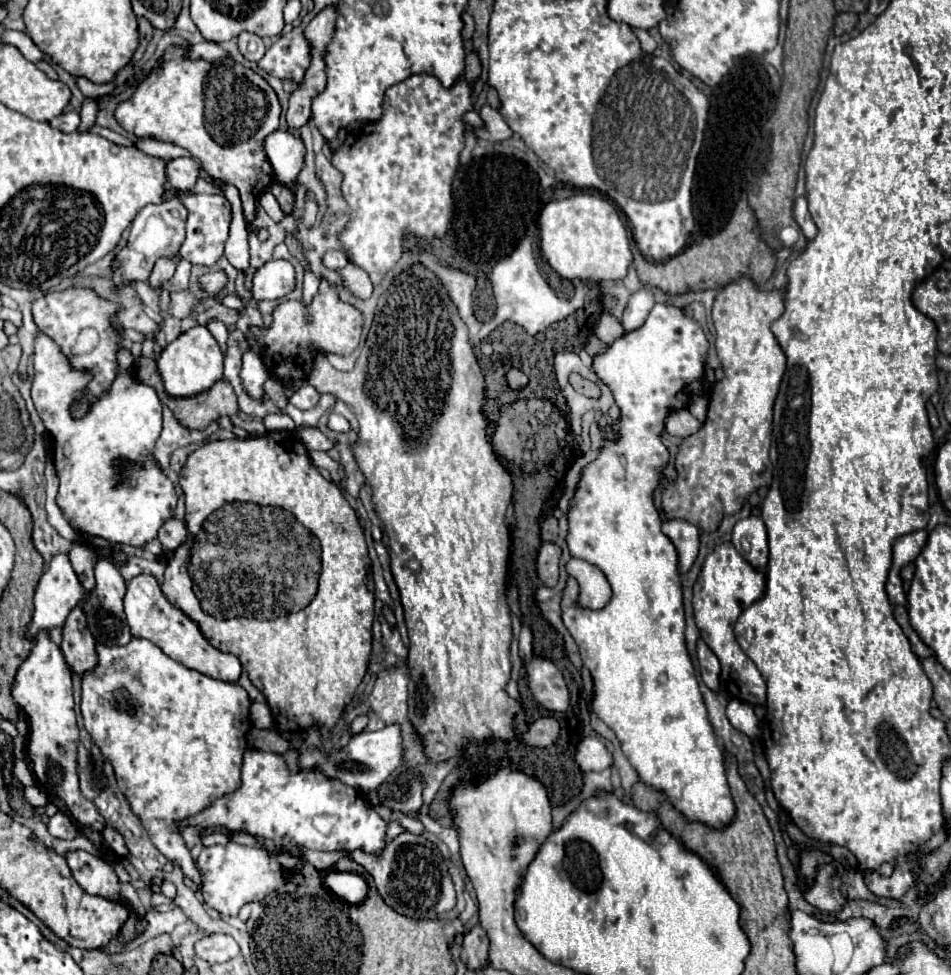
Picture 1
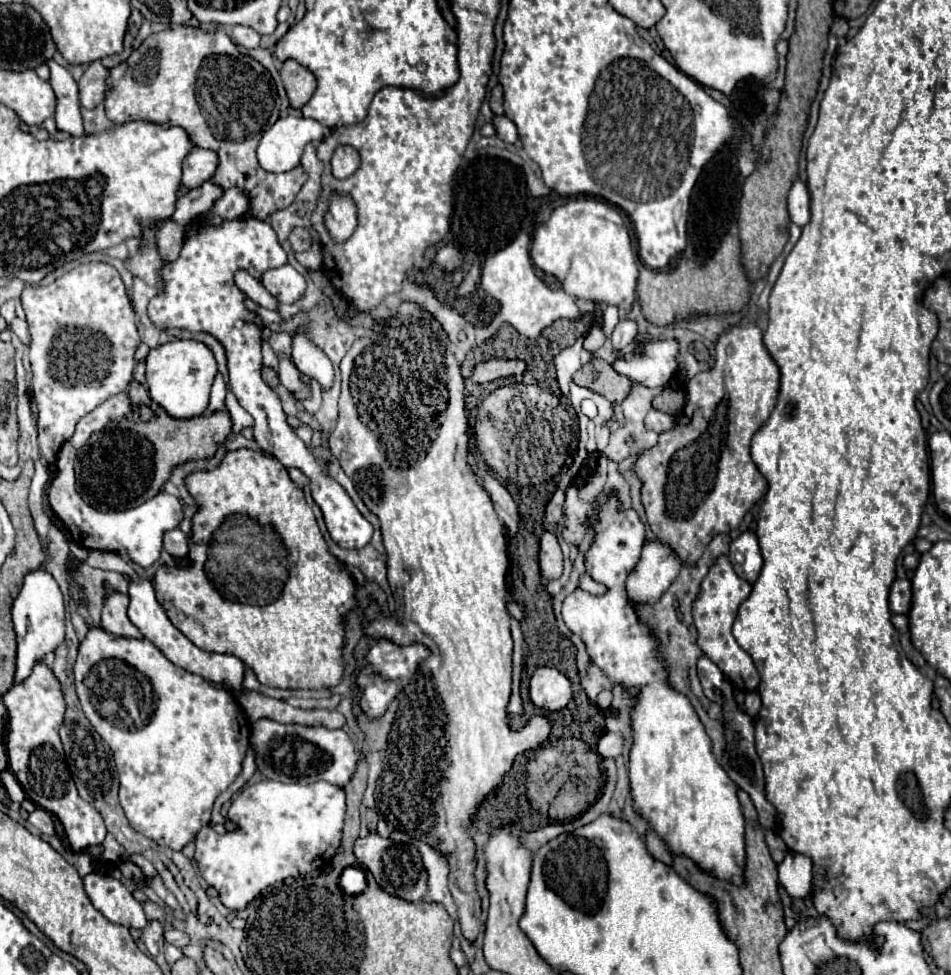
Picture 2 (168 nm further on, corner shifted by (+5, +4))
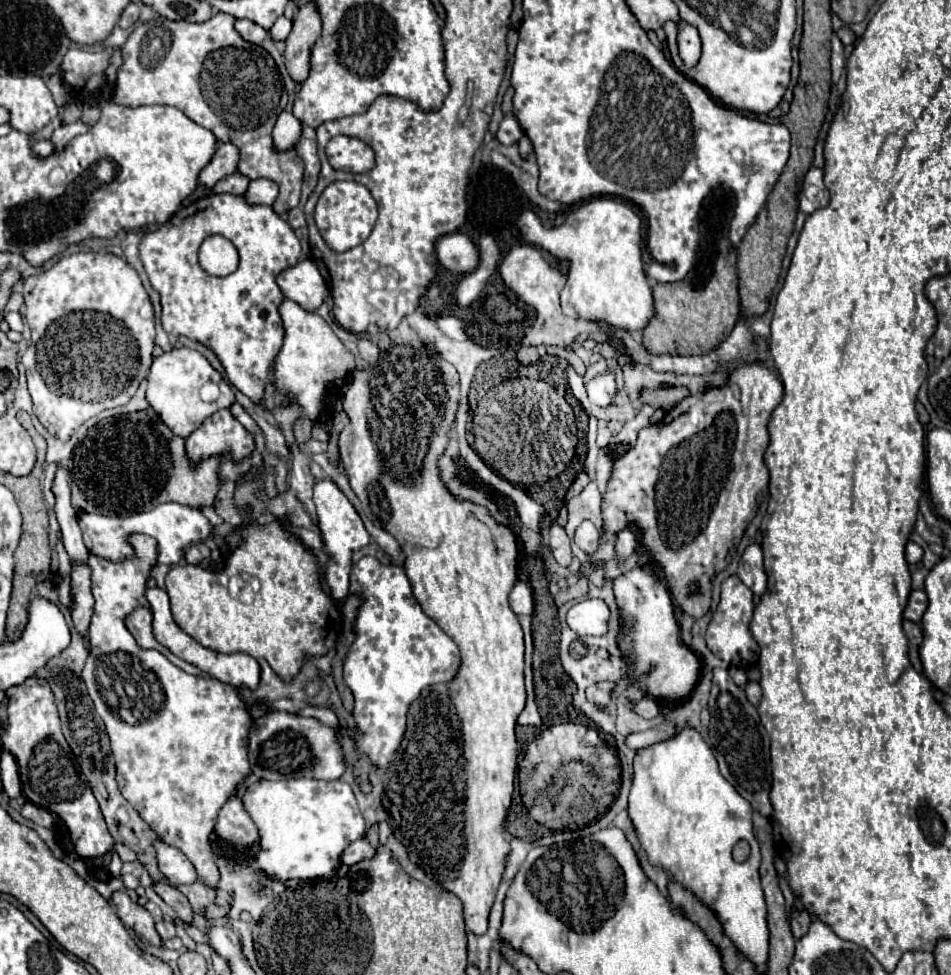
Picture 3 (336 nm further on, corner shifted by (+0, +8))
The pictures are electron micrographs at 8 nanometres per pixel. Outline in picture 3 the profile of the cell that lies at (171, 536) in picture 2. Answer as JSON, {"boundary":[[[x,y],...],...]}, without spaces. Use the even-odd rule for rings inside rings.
{"boundary":[[[196,544],[196,546],[192,546],[188,552],[186,552],[186,562],[188,564],[200,564],[204,558],[208,558],[210,556],[210,550],[208,550],[208,546],[206,544]]]}

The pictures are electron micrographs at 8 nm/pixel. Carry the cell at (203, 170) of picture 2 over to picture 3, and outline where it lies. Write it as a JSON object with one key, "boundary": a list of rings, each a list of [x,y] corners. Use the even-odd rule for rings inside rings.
{"boundary":[[[220,144],[210,164],[200,172],[200,184],[212,188],[218,180],[238,170],[238,160],[240,160],[240,150],[234,144]]]}

